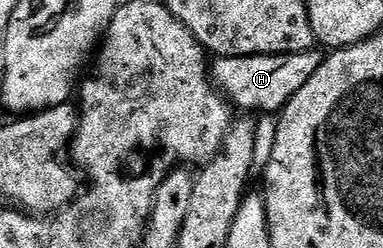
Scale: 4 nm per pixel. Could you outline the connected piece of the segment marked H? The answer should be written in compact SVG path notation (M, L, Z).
M313 49L298 53L282 53L281 55L226 55L216 57L211 60L210 74L212 82L237 108L239 108L238 106L245 107L248 110L245 112L248 113L252 113L252 110L256 110L256 113L279 113L292 100L294 93L298 93L298 89L302 89L302 85L306 85L306 81L310 81L310 77L314 77L314 73L318 73L318 69L324 64L325 56L319 55L318 52L319 50Z

